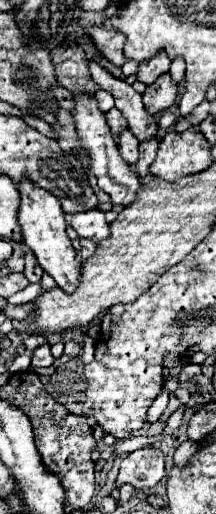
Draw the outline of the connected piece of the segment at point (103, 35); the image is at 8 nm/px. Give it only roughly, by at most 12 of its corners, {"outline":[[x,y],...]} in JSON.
{"outline":[[88,30],[98,52],[114,66],[124,64],[124,34],[104,30]]}

